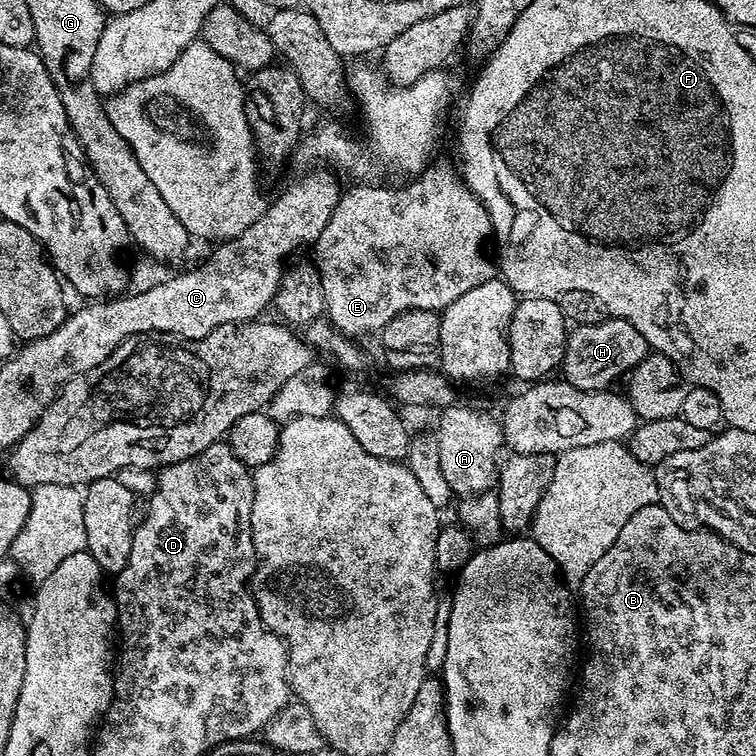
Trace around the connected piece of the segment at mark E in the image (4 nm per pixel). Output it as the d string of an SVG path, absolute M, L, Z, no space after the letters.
M433 162L419 176L408 183L412 184L400 189L380 188L384 186L356 186L353 192L345 191L341 195L338 206L334 206L334 214L330 218L330 222L326 222L326 230L322 230L322 234L318 234L316 239L314 263L324 283L326 316L335 328L341 328L347 336L365 338L364 336L370 335L371 332L379 334L399 312L405 312L411 308L425 308L431 312L439 313L446 306L450 306L450 302L454 302L454 298L462 298L462 294L466 294L466 290L474 290L474 286L493 279L492 264L484 257L484 239L487 236L489 239L492 232L492 219L486 206L464 183L464 177L460 175L459 171L453 165L451 168L448 164Z

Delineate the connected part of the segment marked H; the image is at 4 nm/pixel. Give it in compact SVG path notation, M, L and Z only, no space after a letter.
M607 318L601 324L580 324L573 327L568 334L564 347L562 365L563 379L570 384L583 386L588 392L608 390L616 379L627 377L633 368L638 366L650 354L646 338L630 326L630 322L619 318Z

